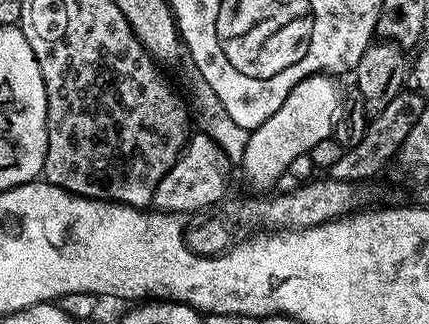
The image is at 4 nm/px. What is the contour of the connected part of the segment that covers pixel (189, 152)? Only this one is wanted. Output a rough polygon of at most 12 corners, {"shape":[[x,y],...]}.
{"shape":[[212,136],[188,138],[157,185],[154,210],[215,205],[226,193],[226,153]]}

